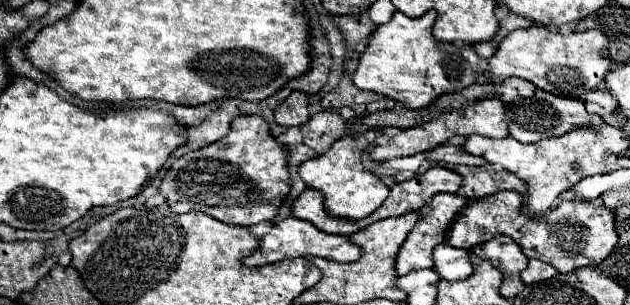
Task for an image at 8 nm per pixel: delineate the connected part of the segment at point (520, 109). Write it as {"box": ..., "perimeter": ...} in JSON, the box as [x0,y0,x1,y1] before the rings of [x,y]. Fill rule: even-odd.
{"box":[491,78,603,142],"perimeter":[[[507,78],[501,84],[491,84],[493,96],[501,98],[507,108],[507,126],[509,136],[513,136],[519,142],[539,142],[553,136],[563,136],[575,128],[583,126],[601,126],[603,118],[597,114],[589,114],[585,110],[585,104],[579,98],[569,96],[555,96],[551,92],[543,92],[535,84],[521,80],[521,78]]]}

